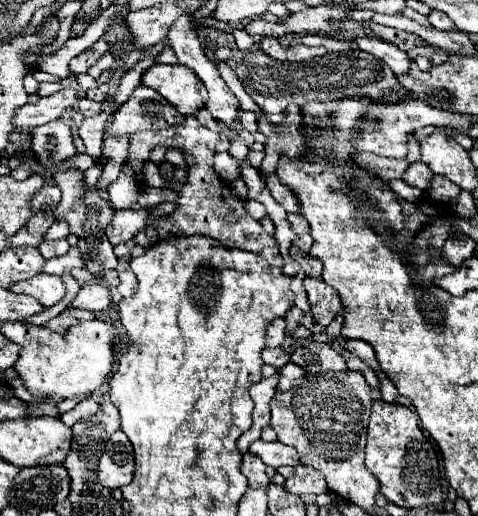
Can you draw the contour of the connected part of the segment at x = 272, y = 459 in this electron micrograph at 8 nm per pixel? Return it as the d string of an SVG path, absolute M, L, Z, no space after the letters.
M256 440L252 442L250 450L262 458L262 462L266 466L272 468L280 468L280 466L296 466L300 462L300 456L296 454L296 450L292 446L286 446L282 442L264 442L264 440Z

